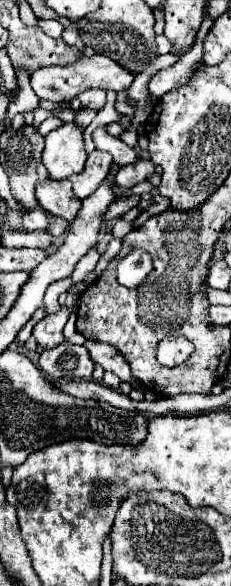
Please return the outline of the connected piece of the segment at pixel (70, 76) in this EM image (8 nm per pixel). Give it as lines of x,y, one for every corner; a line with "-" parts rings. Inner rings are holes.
93,54
91,58
81,56
77,58
77,62
69,64
69,66
45,66
41,70
35,70
31,74
31,86
35,90
35,94
43,100
53,100
53,102
69,102
71,98
79,96
85,90
91,88
103,88
103,90
127,90
133,82
133,74
127,72
125,68
117,66
115,62
111,62
109,58
101,56
101,54

